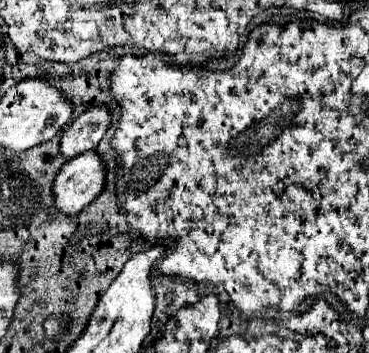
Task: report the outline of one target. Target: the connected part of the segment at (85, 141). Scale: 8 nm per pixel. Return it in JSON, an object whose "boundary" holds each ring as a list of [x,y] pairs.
{"boundary":[[[90,107],[86,113],[76,117],[62,135],[60,151],[66,157],[76,157],[88,149],[96,149],[112,121],[110,107]]]}

